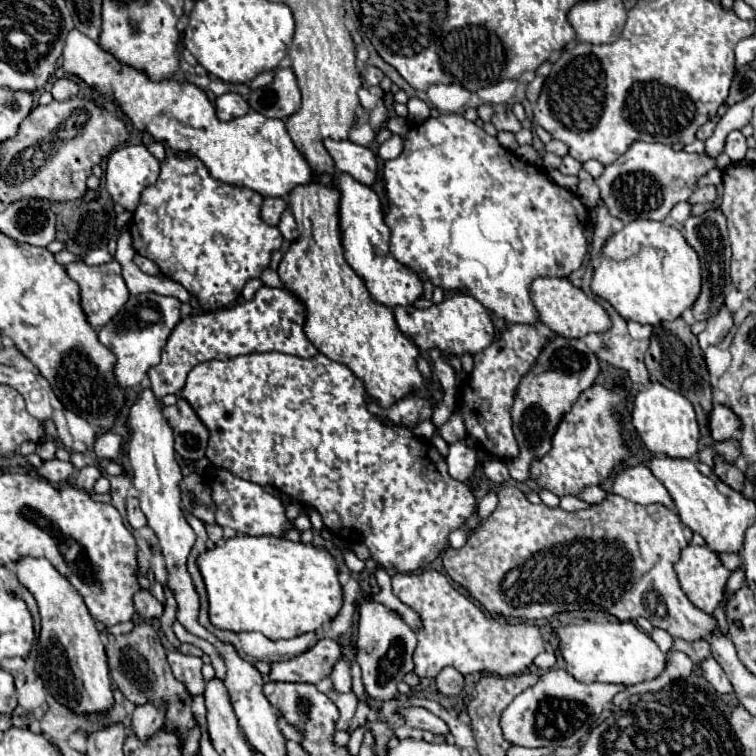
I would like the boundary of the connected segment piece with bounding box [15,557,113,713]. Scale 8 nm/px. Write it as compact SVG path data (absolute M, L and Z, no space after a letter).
M23 557L15 561L15 575L23 587L35 597L41 613L41 635L37 655L37 675L41 675L47 691L75 713L99 713L113 705L111 679L107 669L105 647L83 597L47 563L47 559Z

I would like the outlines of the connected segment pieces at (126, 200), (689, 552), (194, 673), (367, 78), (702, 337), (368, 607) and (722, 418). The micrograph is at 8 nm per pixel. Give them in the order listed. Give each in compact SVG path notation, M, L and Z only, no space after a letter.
M129 145L115 149L105 167L105 185L115 203L127 211L135 211L141 191L157 181L159 161L145 145Z
M687 545L681 551L681 559L675 563L675 571L681 589L695 607L705 613L713 613L715 607L719 607L731 571L709 547Z
M169 651L167 653L167 661L171 665L171 671L173 671L175 679L179 679L187 687L187 691L191 693L191 697L203 695L203 691L205 691L205 679L201 675L203 661L199 657L183 655L179 651Z
M367 67L367 69L365 69L365 75L363 75L365 87L369 87L369 85L379 85L381 79L383 79L383 73L381 73L377 67Z
M727 305L719 307L717 315L711 315L711 319L707 319L707 327L705 331L701 331L699 337L699 345L705 351L709 345L717 345L733 327L733 313Z
M373 597L359 605L359 627L357 627L357 655L355 661L363 671L365 691L375 699L391 699L397 695L397 683L413 671L413 651L417 647L415 633L405 625L399 613L377 603Z
M713 405L709 421L711 421L709 427L711 427L713 441L727 441L743 427L741 419L725 405Z

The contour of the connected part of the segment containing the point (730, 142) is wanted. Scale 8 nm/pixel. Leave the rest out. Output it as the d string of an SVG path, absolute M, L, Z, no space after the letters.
M731 131L729 133L729 139L725 143L725 153L733 159L733 161L739 161L745 157L747 153L747 141L743 137L741 131Z

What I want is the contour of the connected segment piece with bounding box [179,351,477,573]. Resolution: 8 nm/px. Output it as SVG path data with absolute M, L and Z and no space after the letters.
M271 351L271 353L251 353L251 355L241 355L235 359L227 359L227 361L219 361L219 359L211 359L207 363L199 363L197 367L191 369L191 373L187 375L187 383L181 389L179 397L183 397L193 411L197 413L197 417L203 421L203 425L209 429L209 443L207 443L207 459L211 463L215 463L217 467L223 467L227 471L231 471L233 475L239 475L241 479L251 479L257 485L271 485L273 489L281 491L283 495L289 495L291 499L295 499L297 503L305 505L305 507L313 507L315 511L319 511L319 515L323 517L325 527L335 535L335 537L343 537L345 541L349 541L351 545L357 545L359 541L365 543L371 551L371 557L377 565L381 565L383 569L395 569L399 573L407 571L419 571L423 569L427 563L431 563L433 559L437 559L437 555L445 549L447 545L447 535L459 527L465 525L465 521L477 513L477 499L471 491L471 487L467 483L455 481L451 479L451 475L447 473L447 463L445 457L435 449L433 443L427 441L427 457L425 457L425 439L417 437L411 429L407 427L389 427L387 423L383 423L377 415L373 415L367 409L365 403L365 385L359 377L355 377L355 373L337 363L327 359L323 353L317 353L311 359L299 359L293 355L285 355L279 351Z

